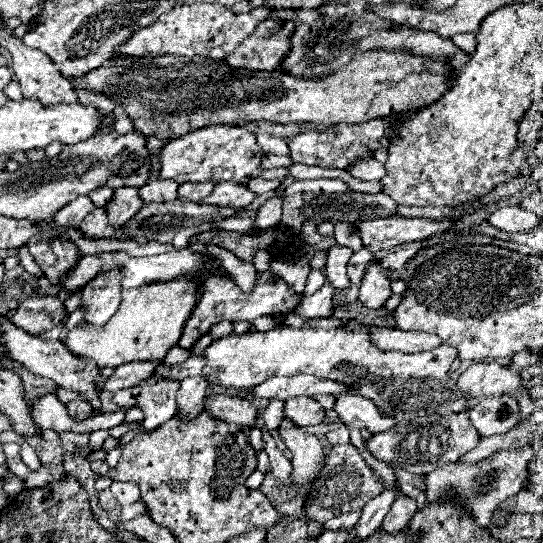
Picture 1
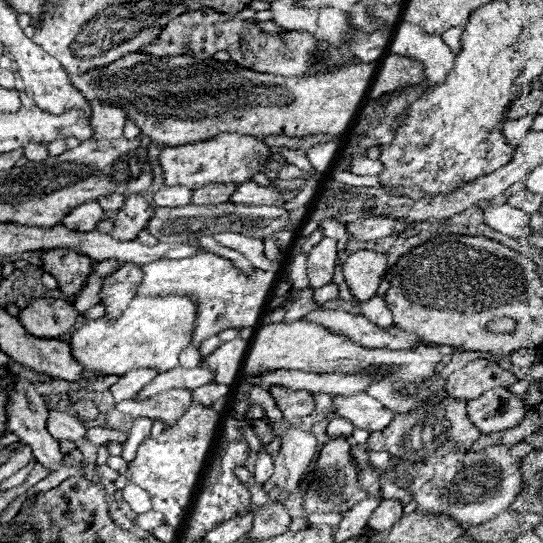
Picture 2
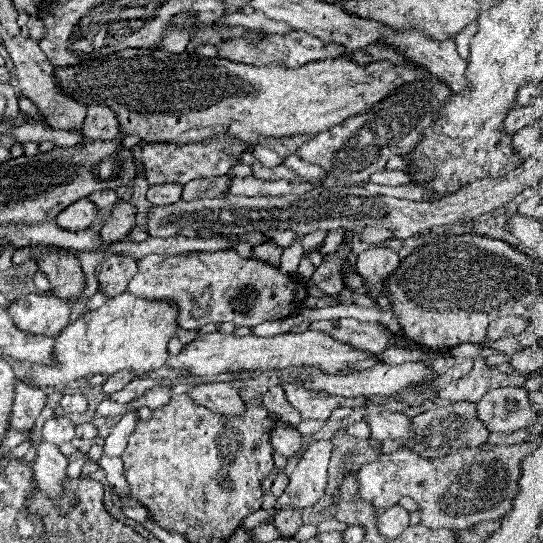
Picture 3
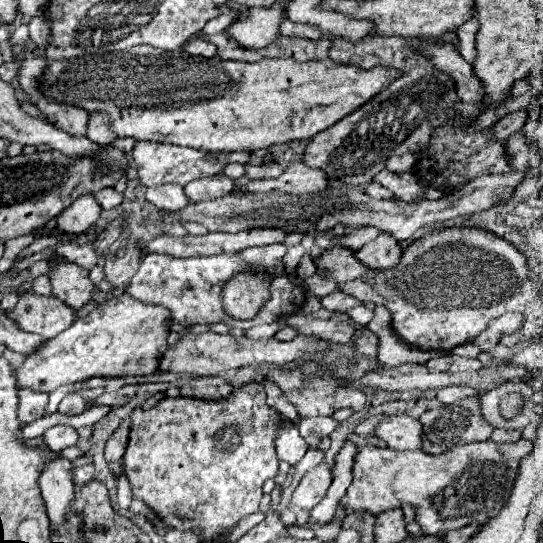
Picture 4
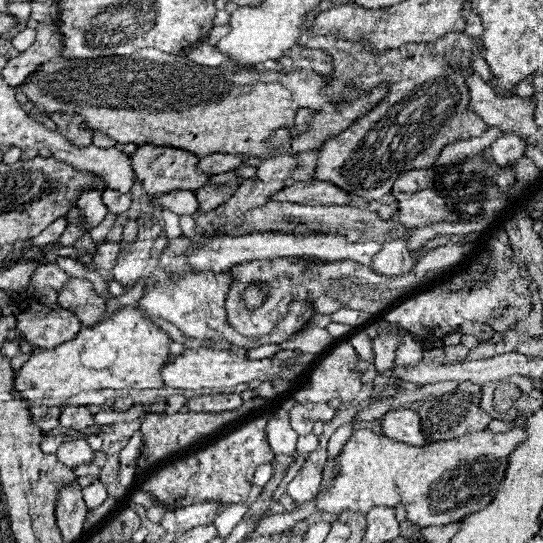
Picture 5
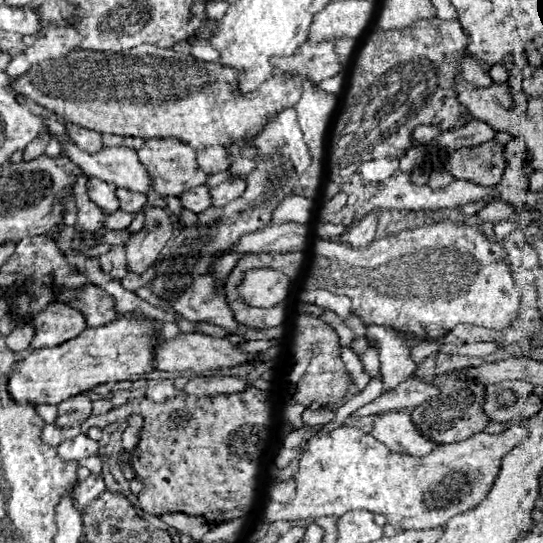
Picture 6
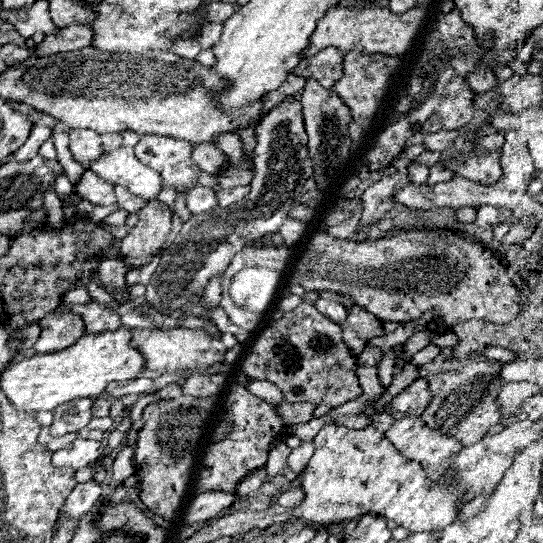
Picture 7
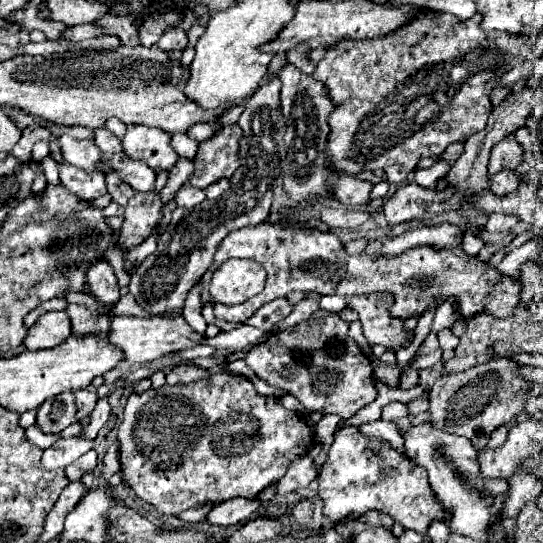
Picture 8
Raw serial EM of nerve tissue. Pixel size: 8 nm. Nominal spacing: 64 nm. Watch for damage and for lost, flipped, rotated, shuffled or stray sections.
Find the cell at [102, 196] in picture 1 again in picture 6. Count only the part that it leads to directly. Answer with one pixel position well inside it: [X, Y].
[129, 202]

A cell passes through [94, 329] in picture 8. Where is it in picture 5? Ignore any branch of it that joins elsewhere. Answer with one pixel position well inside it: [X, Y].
[78, 295]

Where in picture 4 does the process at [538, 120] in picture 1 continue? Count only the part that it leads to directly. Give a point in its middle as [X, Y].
[520, 150]

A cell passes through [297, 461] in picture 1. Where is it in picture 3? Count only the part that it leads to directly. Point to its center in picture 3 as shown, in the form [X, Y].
[308, 481]

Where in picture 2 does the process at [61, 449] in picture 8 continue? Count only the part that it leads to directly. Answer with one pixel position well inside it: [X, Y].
[61, 425]

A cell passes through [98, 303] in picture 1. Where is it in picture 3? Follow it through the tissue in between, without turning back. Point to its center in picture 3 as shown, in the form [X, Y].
[114, 277]

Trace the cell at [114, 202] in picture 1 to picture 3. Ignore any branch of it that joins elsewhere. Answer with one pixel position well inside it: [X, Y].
[117, 226]

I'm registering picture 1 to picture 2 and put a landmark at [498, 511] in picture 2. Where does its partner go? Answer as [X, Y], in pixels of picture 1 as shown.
[504, 513]

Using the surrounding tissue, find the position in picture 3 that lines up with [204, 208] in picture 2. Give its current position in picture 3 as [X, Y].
[192, 203]

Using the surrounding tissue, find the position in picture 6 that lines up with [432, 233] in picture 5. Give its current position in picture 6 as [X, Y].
[401, 212]

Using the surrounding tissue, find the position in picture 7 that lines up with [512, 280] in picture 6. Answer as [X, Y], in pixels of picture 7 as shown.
[515, 280]

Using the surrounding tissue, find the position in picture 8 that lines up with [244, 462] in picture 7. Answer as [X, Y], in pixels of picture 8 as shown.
[264, 471]

